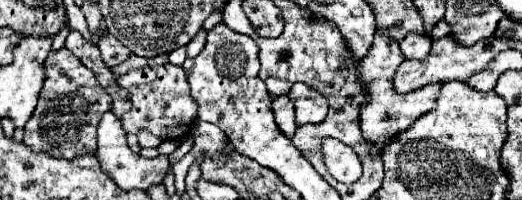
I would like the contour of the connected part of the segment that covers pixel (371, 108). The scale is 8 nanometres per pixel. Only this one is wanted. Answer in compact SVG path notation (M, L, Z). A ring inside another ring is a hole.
M375 32L375 40L369 52L361 60L357 60L357 68L355 68L365 96L365 102L361 104L361 120L359 120L361 132L363 138L369 142L369 146L377 148L379 156L401 130L407 130L419 116L423 116L423 112L429 112L441 88L441 84L431 84L409 94L399 94L393 86L393 76L401 62L403 62L403 54L399 50L397 40L391 40L387 32Z

